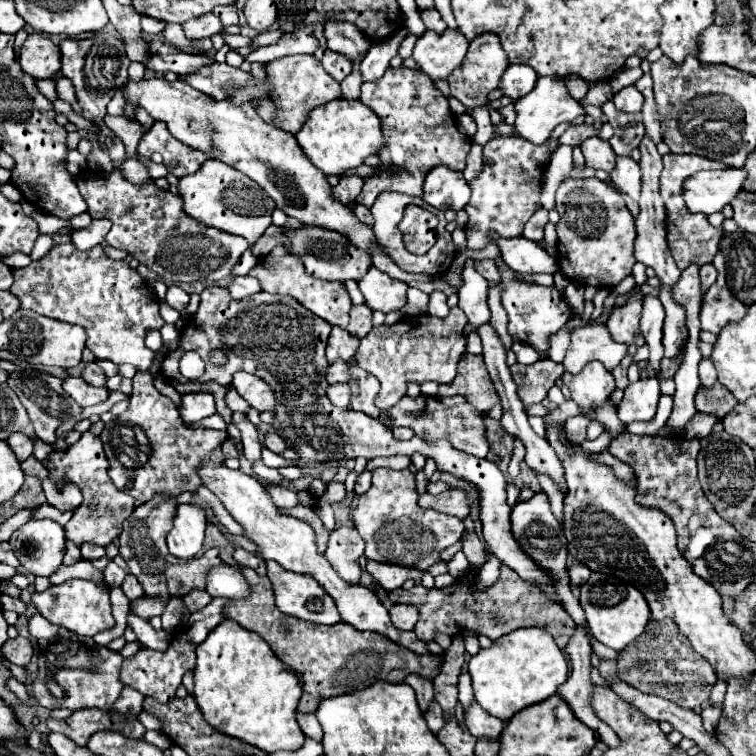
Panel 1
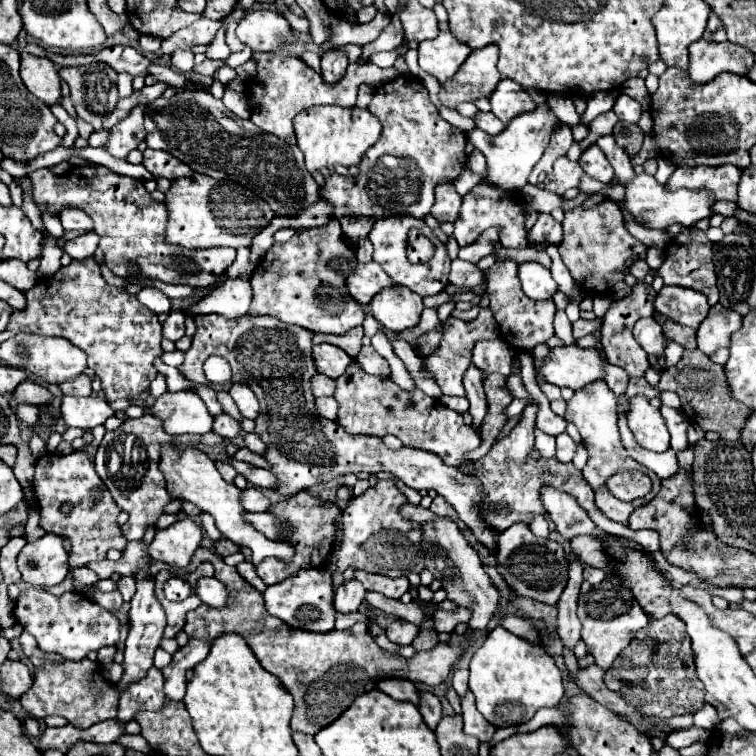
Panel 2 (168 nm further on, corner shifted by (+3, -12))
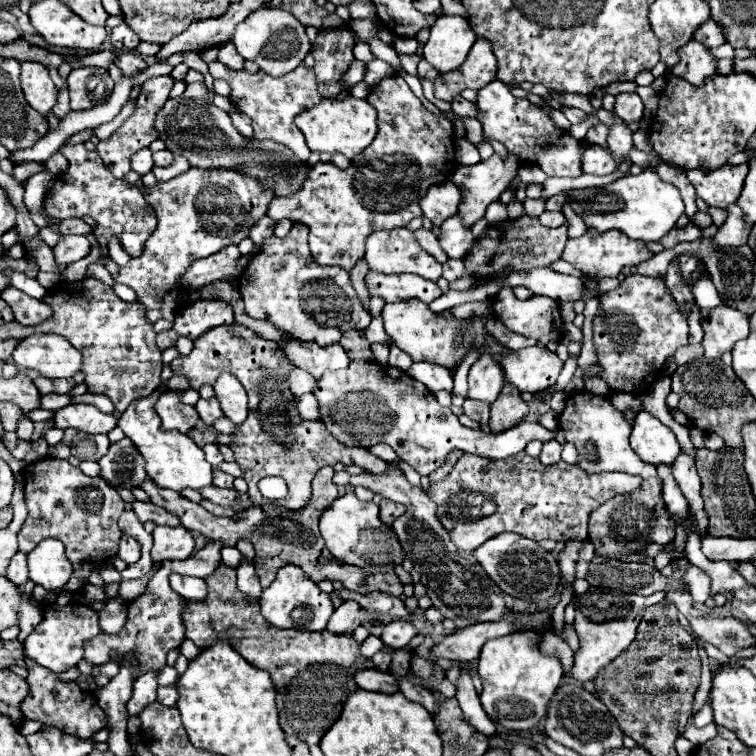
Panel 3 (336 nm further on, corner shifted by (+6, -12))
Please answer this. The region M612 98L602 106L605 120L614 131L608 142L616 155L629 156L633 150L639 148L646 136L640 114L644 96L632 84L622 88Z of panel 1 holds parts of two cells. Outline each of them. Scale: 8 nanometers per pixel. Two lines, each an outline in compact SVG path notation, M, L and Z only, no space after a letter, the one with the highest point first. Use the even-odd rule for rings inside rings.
M634 84L622 88L612 98L613 104L621 112L640 113L644 104L643 93L639 92Z
M612 100L602 106L605 120L613 127L614 134L609 144L616 155L629 156L633 150L639 148L642 139L646 136L640 113L621 112Z

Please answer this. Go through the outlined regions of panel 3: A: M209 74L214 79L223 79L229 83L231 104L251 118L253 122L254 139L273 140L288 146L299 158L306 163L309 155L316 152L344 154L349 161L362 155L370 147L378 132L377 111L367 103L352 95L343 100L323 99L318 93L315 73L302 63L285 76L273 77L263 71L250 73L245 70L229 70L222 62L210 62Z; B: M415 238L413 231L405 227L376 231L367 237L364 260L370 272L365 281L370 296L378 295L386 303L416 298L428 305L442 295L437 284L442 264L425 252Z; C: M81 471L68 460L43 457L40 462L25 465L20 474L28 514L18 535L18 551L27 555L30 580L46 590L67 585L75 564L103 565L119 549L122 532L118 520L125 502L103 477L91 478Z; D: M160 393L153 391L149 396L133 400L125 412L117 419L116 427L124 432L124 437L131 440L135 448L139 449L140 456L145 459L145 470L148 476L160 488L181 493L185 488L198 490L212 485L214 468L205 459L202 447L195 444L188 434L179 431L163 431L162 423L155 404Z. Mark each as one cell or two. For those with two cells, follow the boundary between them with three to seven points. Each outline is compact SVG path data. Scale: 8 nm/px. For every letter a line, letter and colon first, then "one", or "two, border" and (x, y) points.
A: two, border (323, 99), (315, 105), (304, 109), (293, 119), (296, 128), (302, 134), (311, 152)
B: two, border (370, 270), (388, 274), (409, 272), (436, 281)
C: two, border (25, 554), (43, 539), (52, 537), (63, 545), (66, 556), (74, 564)
D: one

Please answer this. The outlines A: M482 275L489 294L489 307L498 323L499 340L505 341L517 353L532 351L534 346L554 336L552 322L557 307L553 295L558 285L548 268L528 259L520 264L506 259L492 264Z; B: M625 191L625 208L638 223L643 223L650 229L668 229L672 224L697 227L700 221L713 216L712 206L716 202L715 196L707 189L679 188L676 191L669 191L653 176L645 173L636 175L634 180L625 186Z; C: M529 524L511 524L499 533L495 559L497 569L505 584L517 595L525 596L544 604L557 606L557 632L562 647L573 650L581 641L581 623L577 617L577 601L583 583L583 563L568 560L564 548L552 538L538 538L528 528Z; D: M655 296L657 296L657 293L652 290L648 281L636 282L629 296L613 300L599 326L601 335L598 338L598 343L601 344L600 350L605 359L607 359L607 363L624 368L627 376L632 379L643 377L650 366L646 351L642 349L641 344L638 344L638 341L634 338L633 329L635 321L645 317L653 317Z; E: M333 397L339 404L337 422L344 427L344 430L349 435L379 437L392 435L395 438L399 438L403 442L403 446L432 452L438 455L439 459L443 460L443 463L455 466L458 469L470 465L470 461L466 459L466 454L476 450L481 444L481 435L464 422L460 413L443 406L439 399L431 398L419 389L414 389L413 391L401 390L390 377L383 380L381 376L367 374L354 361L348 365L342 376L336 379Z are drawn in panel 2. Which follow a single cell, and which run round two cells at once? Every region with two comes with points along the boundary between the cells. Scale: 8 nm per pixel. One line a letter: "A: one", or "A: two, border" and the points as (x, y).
A: two, border (519, 264), (516, 268), (516, 275), (520, 288), (529, 297), (534, 299), (552, 297)
B: one
C: two, border (570, 562), (567, 569), (568, 578), (565, 587), (558, 597), (557, 605)
D: one
E: one

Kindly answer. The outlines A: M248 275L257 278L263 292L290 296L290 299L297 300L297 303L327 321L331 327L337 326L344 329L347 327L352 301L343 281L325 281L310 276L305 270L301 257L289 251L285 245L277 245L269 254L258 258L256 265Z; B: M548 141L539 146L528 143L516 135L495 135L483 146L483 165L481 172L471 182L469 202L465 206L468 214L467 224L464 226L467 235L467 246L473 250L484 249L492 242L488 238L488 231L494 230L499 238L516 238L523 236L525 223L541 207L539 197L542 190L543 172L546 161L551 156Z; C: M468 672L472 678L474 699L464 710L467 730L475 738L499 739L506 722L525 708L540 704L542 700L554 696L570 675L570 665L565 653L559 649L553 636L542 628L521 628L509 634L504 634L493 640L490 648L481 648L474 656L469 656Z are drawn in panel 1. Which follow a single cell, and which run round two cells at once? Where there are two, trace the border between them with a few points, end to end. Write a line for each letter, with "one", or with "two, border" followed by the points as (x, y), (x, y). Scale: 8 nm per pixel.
A: one
B: one
C: two, border (474, 698), (487, 712), (497, 717), (504, 724)

